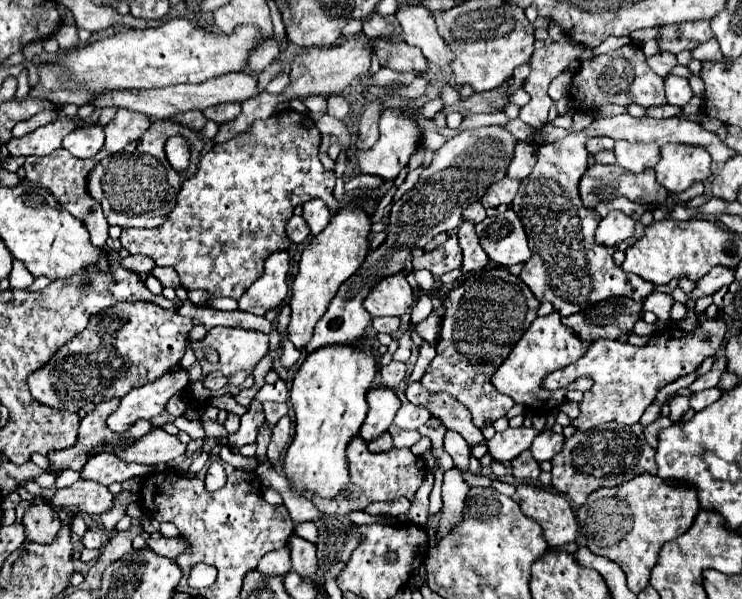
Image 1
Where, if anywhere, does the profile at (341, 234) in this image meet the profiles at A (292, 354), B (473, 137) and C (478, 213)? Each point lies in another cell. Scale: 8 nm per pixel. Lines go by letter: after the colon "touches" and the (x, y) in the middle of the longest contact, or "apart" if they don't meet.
A: touches (292, 344)
B: touches (331, 300)
C: apart

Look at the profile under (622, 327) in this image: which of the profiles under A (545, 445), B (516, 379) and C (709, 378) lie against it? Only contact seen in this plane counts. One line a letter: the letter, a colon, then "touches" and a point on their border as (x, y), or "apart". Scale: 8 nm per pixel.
A: apart
B: touches (574, 331)
C: apart

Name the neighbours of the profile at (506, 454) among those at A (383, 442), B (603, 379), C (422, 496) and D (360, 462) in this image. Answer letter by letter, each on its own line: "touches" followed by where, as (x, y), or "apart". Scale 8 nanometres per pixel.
A: apart
B: apart
C: apart
D: apart

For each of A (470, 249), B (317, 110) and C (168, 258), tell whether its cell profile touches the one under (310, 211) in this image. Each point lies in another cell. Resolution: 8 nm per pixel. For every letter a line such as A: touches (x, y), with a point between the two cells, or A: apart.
A: apart
B: apart
C: touches (323, 202)

